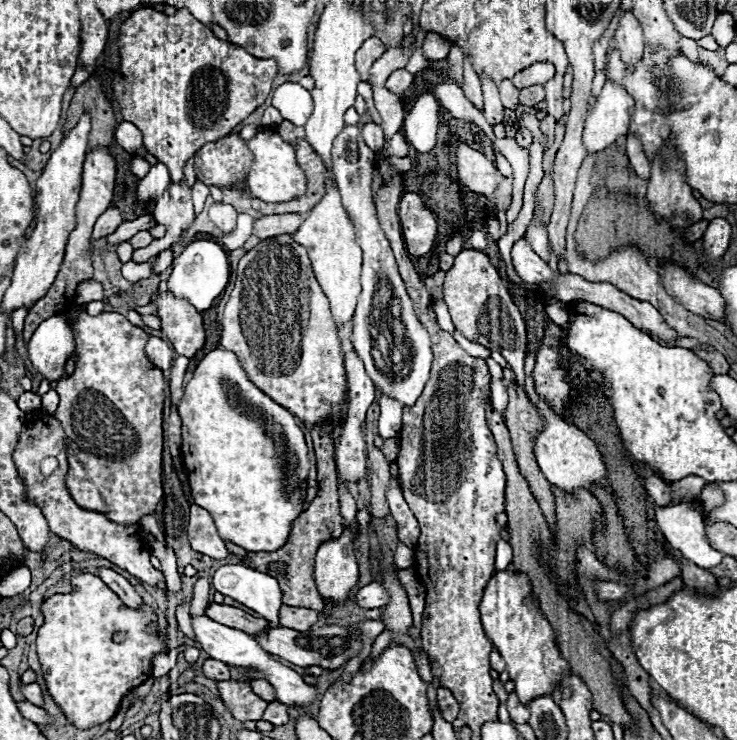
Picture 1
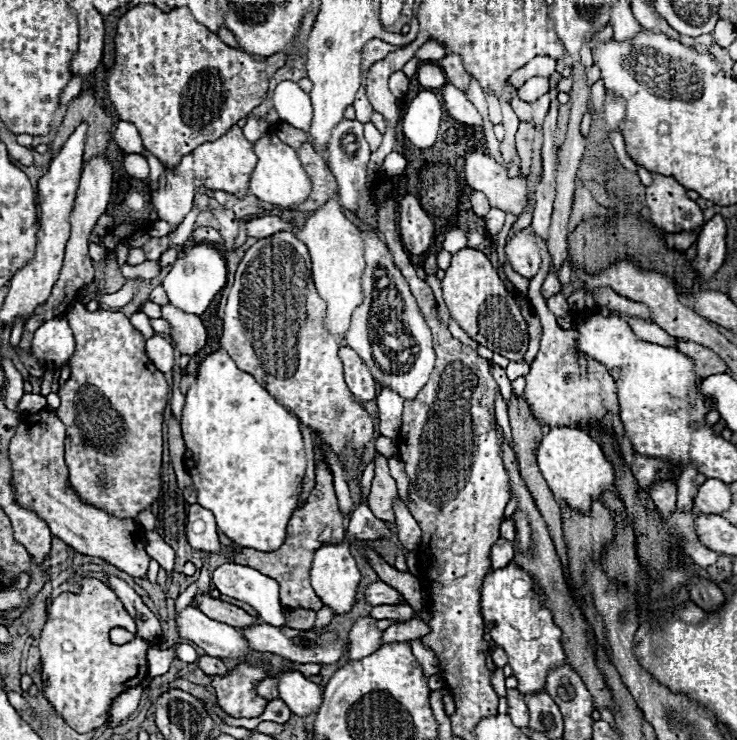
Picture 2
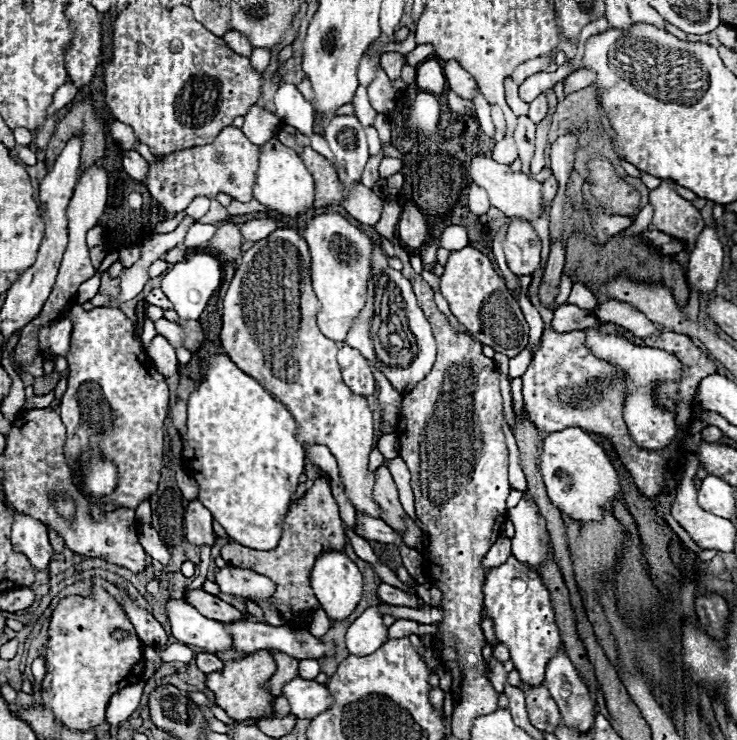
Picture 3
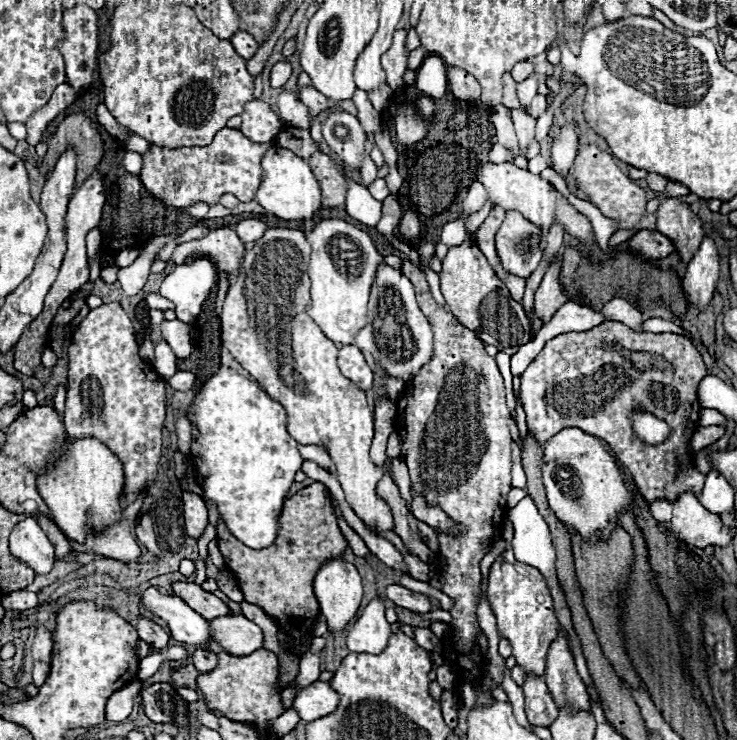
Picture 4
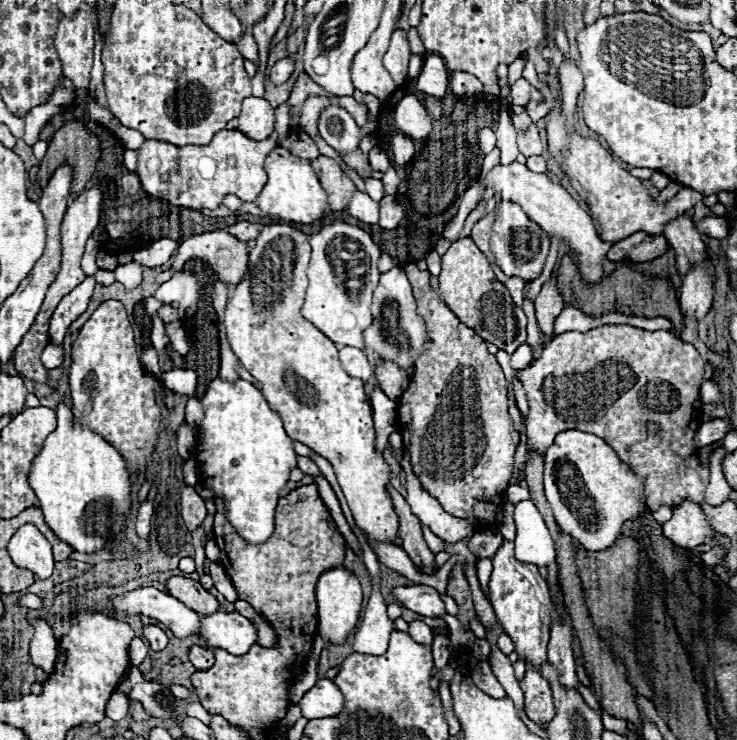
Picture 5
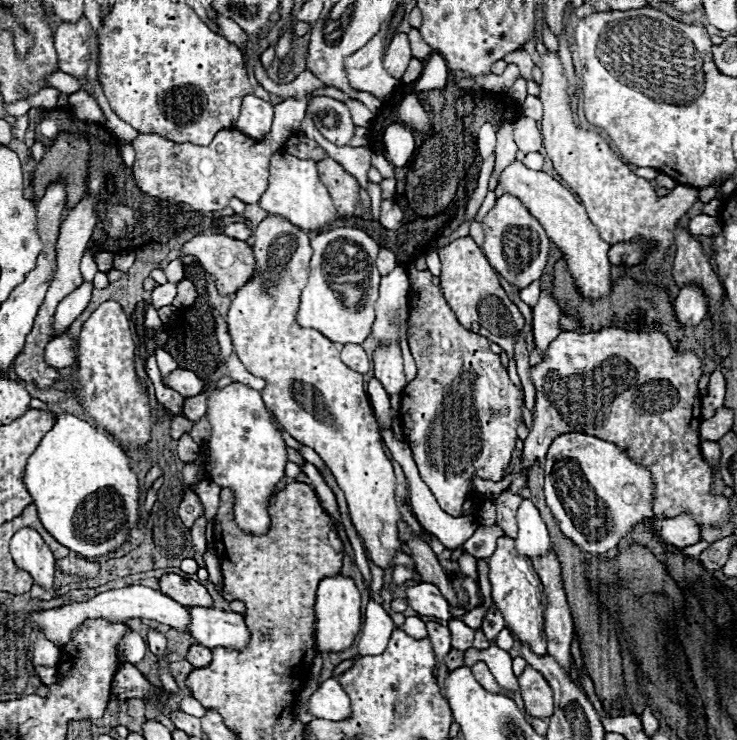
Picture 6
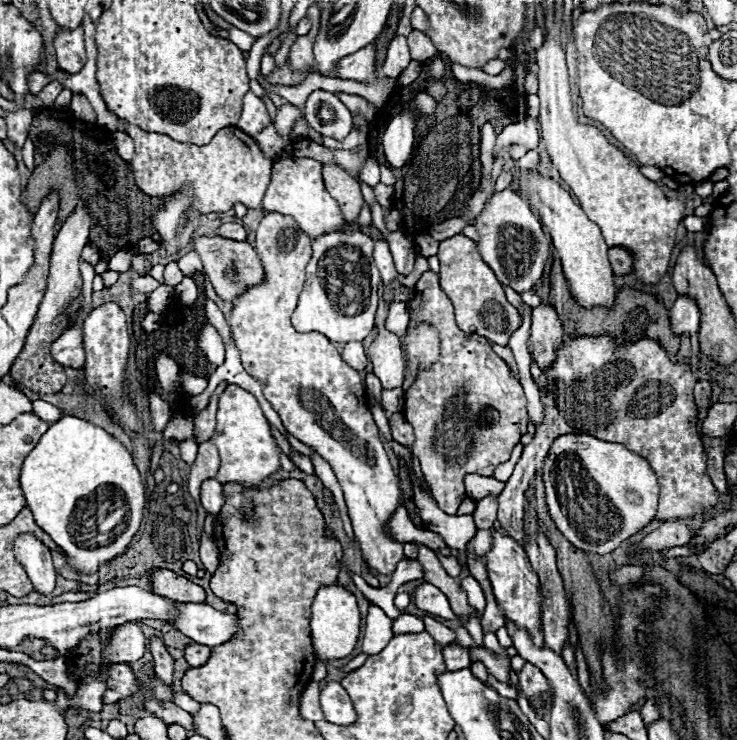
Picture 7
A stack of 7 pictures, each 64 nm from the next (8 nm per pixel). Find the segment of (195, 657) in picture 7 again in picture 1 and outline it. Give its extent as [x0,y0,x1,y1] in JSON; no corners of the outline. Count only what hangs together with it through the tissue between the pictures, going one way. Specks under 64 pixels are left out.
[202,660,230,680]

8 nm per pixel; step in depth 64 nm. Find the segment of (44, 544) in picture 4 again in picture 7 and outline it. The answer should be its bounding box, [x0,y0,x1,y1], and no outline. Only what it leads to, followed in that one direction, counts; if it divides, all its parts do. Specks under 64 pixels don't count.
[12,534,56,594]

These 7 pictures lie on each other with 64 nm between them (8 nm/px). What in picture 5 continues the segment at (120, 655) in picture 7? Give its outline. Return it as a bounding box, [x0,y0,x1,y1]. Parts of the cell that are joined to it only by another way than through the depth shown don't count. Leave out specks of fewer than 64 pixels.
[130,638,146,666]

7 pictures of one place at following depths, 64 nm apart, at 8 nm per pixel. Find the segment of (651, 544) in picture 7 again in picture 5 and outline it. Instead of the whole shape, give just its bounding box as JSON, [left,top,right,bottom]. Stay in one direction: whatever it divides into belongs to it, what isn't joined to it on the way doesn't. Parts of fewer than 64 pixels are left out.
[664,500,718,548]

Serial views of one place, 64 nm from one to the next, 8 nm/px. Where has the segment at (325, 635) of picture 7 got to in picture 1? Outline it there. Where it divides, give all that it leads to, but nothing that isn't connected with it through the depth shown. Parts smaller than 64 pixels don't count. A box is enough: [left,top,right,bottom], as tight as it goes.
[314,534,358,604]

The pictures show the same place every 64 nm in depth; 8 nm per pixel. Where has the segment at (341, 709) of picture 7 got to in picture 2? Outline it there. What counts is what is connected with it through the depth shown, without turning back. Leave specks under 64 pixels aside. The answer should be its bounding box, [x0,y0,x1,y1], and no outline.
[270,670,322,716]

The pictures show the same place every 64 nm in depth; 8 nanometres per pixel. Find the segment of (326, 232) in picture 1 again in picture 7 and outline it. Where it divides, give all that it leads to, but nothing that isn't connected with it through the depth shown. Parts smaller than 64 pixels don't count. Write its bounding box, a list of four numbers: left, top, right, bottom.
[292,232,380,342]

